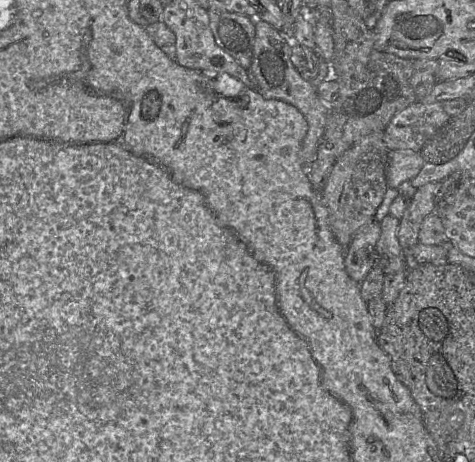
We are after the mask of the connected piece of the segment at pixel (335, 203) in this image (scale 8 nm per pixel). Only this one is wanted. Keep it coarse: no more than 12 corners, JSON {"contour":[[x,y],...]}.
{"contour":[[384,131],[333,165],[322,191],[345,249],[389,187]]}

